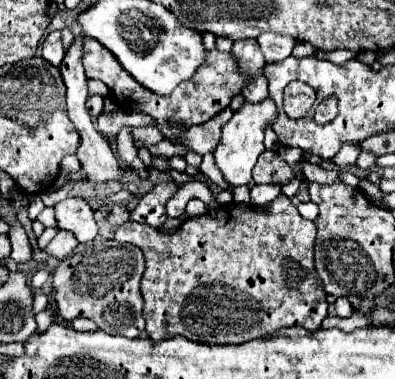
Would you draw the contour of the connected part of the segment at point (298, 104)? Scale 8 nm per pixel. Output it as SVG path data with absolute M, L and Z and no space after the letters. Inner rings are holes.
M292 81L284 89L284 111L292 119L300 119L302 115L306 115L310 111L310 107L314 105L314 99L316 99L316 93L310 85Z

